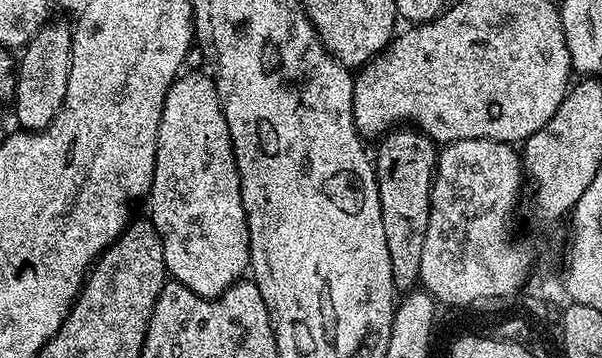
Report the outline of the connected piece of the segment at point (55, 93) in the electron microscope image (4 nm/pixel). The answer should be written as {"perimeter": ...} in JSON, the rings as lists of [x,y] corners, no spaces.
{"perimeter":[[[49,21],[23,48],[16,68],[16,119],[26,131],[45,131],[58,117],[66,101],[66,84],[70,81],[72,60],[72,27],[69,24]]]}

